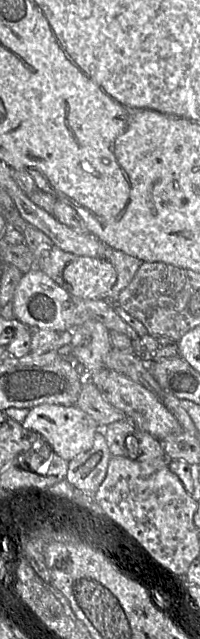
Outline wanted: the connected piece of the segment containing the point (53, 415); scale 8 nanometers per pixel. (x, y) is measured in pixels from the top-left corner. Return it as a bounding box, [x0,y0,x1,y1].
[21,404,100,462]

